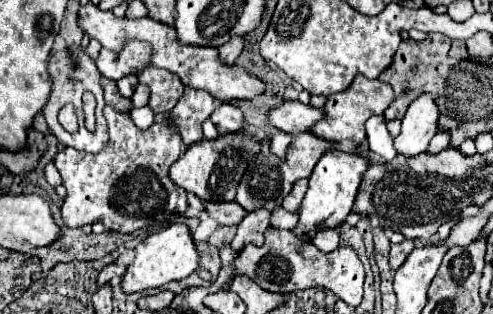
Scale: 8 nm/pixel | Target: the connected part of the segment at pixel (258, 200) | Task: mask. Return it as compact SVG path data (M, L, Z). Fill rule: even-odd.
M302 133L302 135L296 135L294 141L288 145L288 151L286 151L286 157L280 159L272 153L268 155L262 155L262 153L256 153L252 157L252 161L248 163L244 175L242 175L242 181L238 183L238 189L236 189L236 203L240 207L244 207L248 213L250 211L258 211L258 209L268 209L268 211L274 211L276 207L282 205L282 199L290 193L292 185L302 179L302 177L310 177L314 165L318 163L318 157L322 157L328 149L334 149L336 143L330 143L330 141L324 141L312 133Z

